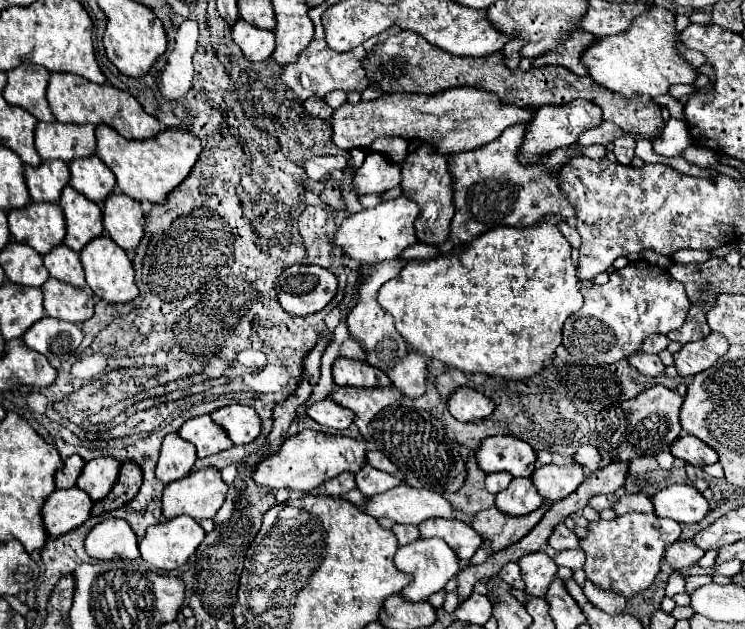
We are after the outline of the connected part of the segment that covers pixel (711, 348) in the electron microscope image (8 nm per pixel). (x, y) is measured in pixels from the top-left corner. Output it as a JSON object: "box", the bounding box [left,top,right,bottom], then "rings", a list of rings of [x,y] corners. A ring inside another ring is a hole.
{"box":[674,333,728,377],"rings":[[[710,333],[702,341],[686,343],[678,353],[674,353],[674,367],[678,375],[692,377],[700,371],[712,367],[728,349],[728,341],[720,337],[720,333]]]}

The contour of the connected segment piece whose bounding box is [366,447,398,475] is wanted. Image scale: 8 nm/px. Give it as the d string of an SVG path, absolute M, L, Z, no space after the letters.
M368 447L368 451L366 451L366 463L372 465L372 467L376 467L376 469L388 471L388 473L392 473L392 475L398 471L396 465L392 465L384 453L380 453L380 451L372 449L372 447Z

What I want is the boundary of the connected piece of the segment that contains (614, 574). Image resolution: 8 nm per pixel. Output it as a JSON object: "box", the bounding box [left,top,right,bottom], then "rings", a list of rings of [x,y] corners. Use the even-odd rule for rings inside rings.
{"box":[580,513,680,599],"rings":[[[626,513],[614,517],[612,521],[588,521],[586,529],[586,537],[580,539],[580,549],[586,553],[586,577],[596,587],[610,589],[624,595],[626,599],[632,599],[652,585],[654,577],[660,571],[664,549],[680,537],[680,525],[676,521],[644,513]]]}

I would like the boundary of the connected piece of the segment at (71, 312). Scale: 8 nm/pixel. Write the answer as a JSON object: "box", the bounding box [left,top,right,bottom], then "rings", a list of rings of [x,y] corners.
{"box":[42,277,94,323],"rings":[[[52,277],[42,287],[44,293],[44,309],[50,317],[58,317],[62,321],[82,323],[94,315],[94,301],[90,293],[84,289],[74,289],[72,285],[62,285],[62,281],[54,281]]]}

